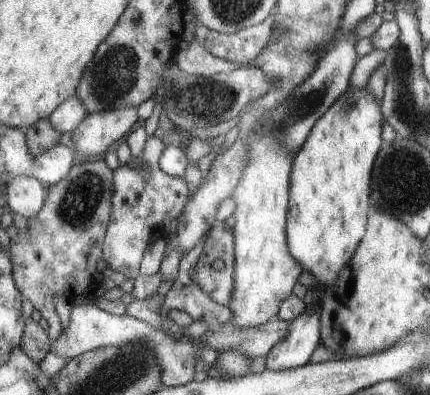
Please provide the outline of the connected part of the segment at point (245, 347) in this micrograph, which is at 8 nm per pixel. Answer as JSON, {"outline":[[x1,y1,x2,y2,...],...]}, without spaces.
{"outline":[[273,318,259,327,243,328,241,330,227,323,227,325,220,325,214,330,209,339,209,346,216,351,233,350,247,357,255,358,266,355,279,340,286,338,287,332,290,330,288,325,289,322,284,322,277,318]]}

